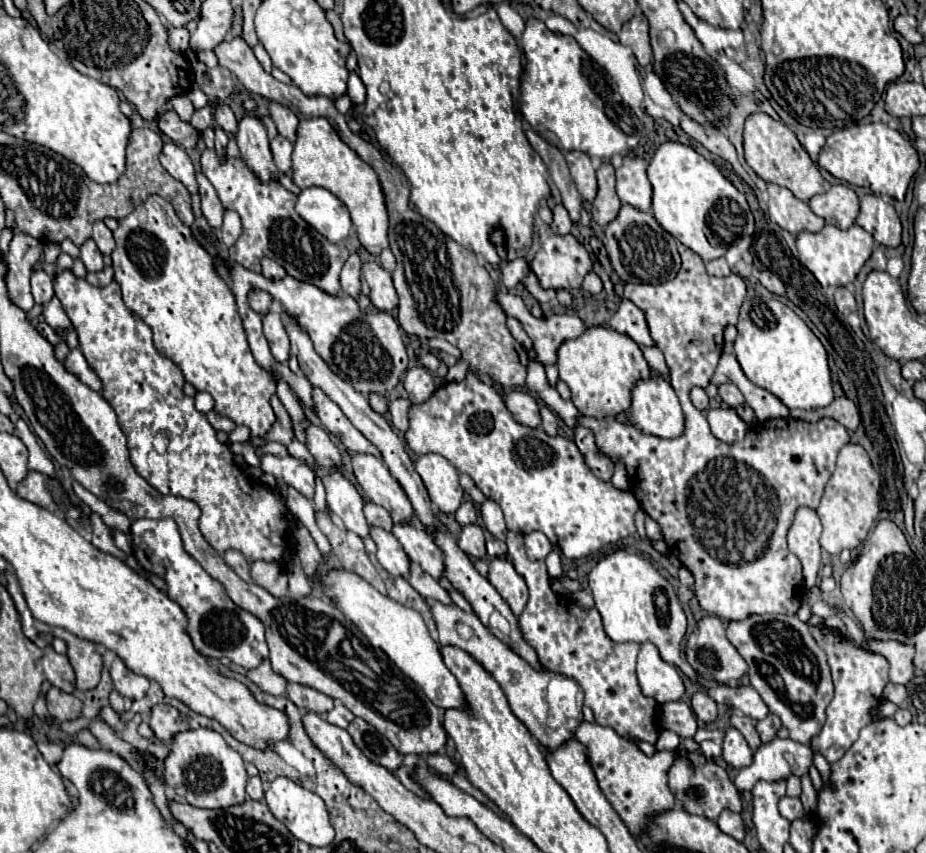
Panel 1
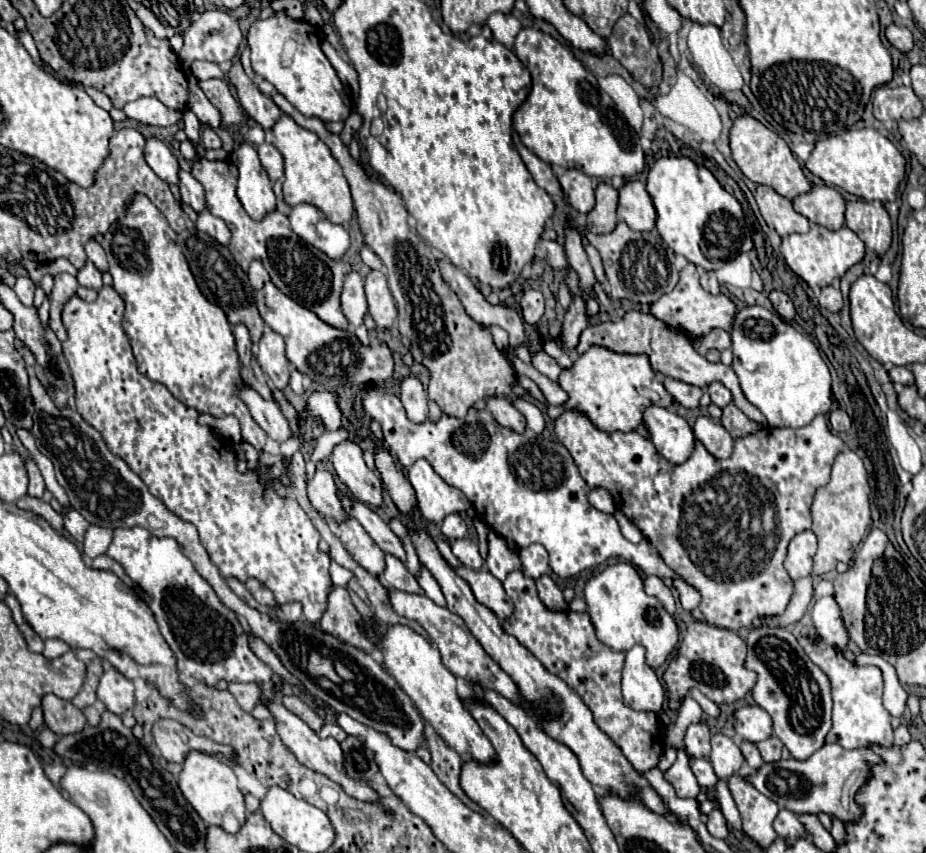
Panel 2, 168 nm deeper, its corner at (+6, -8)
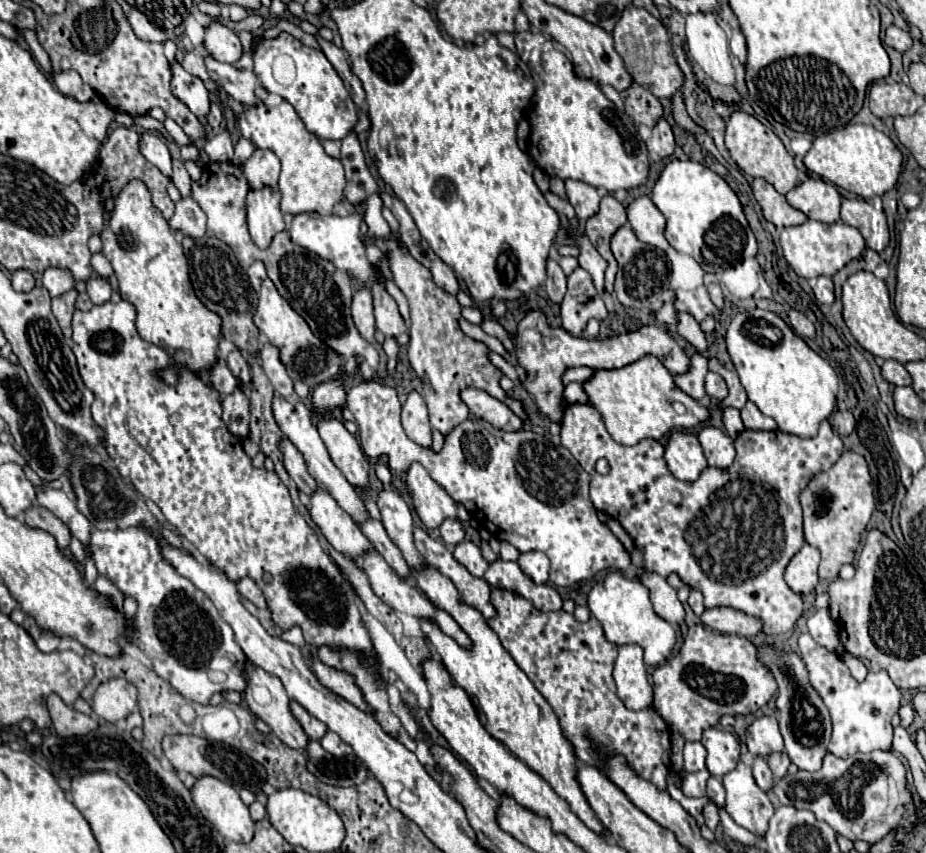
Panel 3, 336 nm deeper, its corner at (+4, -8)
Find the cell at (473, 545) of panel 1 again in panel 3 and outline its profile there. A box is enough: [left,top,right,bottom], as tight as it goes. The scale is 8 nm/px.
[454,542,488,578]

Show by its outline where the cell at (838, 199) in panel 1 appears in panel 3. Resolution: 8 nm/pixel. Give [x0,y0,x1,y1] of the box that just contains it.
[786,178,840,224]

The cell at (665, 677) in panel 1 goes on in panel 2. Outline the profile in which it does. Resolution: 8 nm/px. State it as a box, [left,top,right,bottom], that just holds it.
[622,646,666,712]

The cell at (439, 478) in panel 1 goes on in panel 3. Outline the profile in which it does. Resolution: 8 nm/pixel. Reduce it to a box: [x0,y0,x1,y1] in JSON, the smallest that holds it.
[406,464,470,530]

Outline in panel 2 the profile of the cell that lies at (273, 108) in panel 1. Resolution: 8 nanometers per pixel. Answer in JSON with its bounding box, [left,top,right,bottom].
[230,62,282,132]

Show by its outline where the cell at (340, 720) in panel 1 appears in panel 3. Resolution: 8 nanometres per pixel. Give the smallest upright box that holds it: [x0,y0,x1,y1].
[320,732,352,756]

